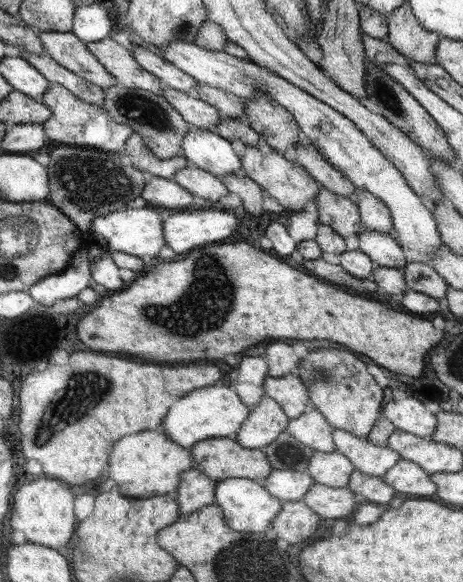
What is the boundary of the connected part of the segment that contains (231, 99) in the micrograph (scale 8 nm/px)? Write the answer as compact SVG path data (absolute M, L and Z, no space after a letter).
M199 83L196 87L195 97L201 101L215 106L222 117L235 117L244 119L247 110L246 103L239 96L218 87L211 87L206 83Z

